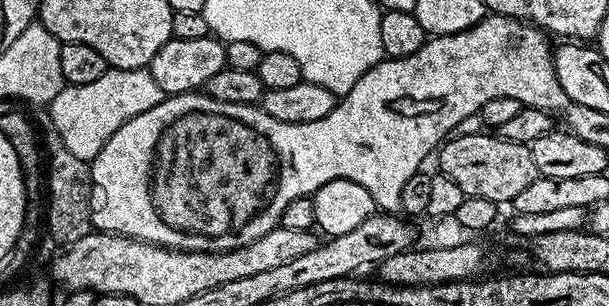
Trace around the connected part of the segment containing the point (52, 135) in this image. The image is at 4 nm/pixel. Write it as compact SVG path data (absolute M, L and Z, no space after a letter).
M52 126L47 127L46 136L44 132L44 148L48 153L48 203L44 208L44 224L47 229L50 227L50 236L56 243L62 244L61 246L69 246L80 242L80 238L84 238L92 230L90 222L90 190L92 187L90 164L76 158L76 154L72 154L72 150L68 150L68 146L64 146L60 134Z

